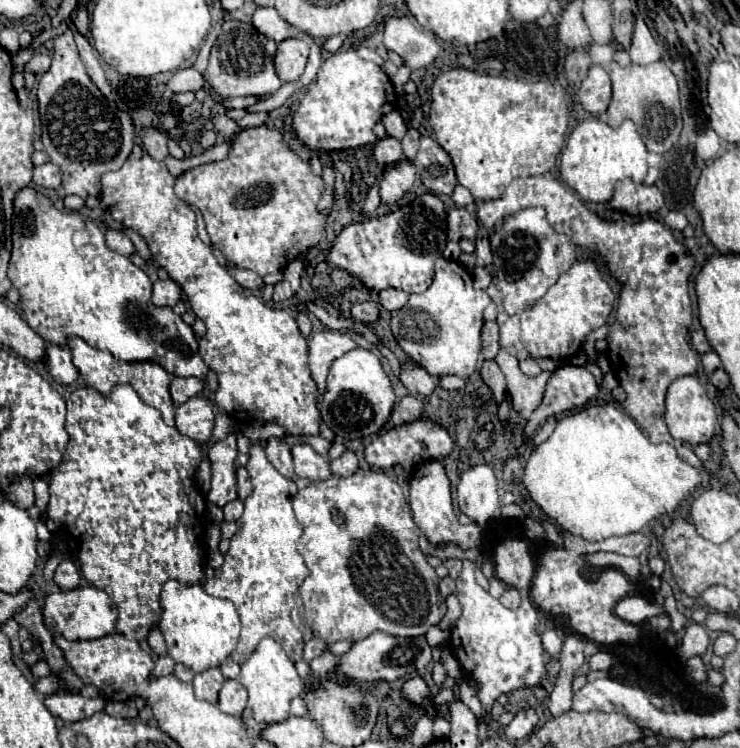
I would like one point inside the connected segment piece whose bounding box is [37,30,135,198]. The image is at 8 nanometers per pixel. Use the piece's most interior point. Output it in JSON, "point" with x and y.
{"point":[86,135]}

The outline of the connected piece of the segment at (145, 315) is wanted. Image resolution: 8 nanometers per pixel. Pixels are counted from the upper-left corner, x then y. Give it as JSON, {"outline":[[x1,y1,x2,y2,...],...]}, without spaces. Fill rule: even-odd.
{"outline":[[23,188,15,198,13,214,13,252,7,276,19,290,21,310,29,326,45,340,57,346,67,346,67,338,77,336,97,350,111,352,125,362,155,362,171,376,203,378,207,366,197,350,197,336,181,316,171,308,151,304,151,280,129,258,113,252,105,244,105,232,77,212,61,212,53,202,33,188]]}

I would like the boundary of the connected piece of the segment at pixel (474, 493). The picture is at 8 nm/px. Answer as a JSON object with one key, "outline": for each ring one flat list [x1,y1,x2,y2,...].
{"outline":[[487,464,473,466,461,474,457,484,457,504,459,510,481,528,485,528,489,520,501,518,497,478]]}

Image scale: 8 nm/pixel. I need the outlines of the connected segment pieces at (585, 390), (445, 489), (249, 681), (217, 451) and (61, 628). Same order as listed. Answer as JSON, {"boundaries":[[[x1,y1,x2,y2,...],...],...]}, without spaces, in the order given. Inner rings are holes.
{"boundaries":[[[563,366,557,368,551,376,543,404,537,412,531,414,525,436,531,436,533,430,547,418,547,416,559,416,571,408,585,406,591,398,595,398,599,392,599,386,593,378,593,374,581,366]],[[427,460,423,464,417,464,411,478,409,478,409,506,413,512,413,520,419,526,419,530,427,536,429,542,441,544,441,542,455,542,459,548,469,550,481,544,483,532,479,526,461,526,451,504,451,492,449,492,449,478,445,474,445,466,439,460]],[[263,638,257,646,257,650,247,658,247,662,241,664,241,674,237,678,249,692,249,708,253,710,253,718,257,722,263,724,279,724,283,720,289,718,289,704,293,698,297,698,303,692,303,682,297,676,295,664,292,660,287,658,287,654,283,652,283,646,275,640,275,638]],[[229,434,225,440,215,442,207,456,211,462,211,492,209,500,217,506,237,498,237,480,235,480,235,458,237,458,237,436]],[[83,586,83,588,47,596,45,606,43,606,43,618,49,632,65,636,67,640,95,640,115,630,117,612,111,598,103,590,95,586]]]}

